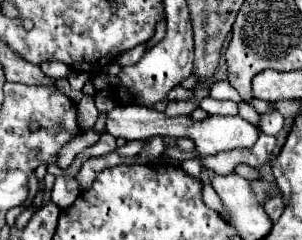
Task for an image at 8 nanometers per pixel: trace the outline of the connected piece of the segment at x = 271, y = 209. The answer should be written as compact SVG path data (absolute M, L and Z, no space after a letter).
M278 194L278 196L274 196L274 198L268 198L268 200L266 200L266 204L264 204L264 208L266 208L266 214L268 214L268 218L276 222L276 220L280 218L282 210L284 210L284 202L282 202L282 196Z

